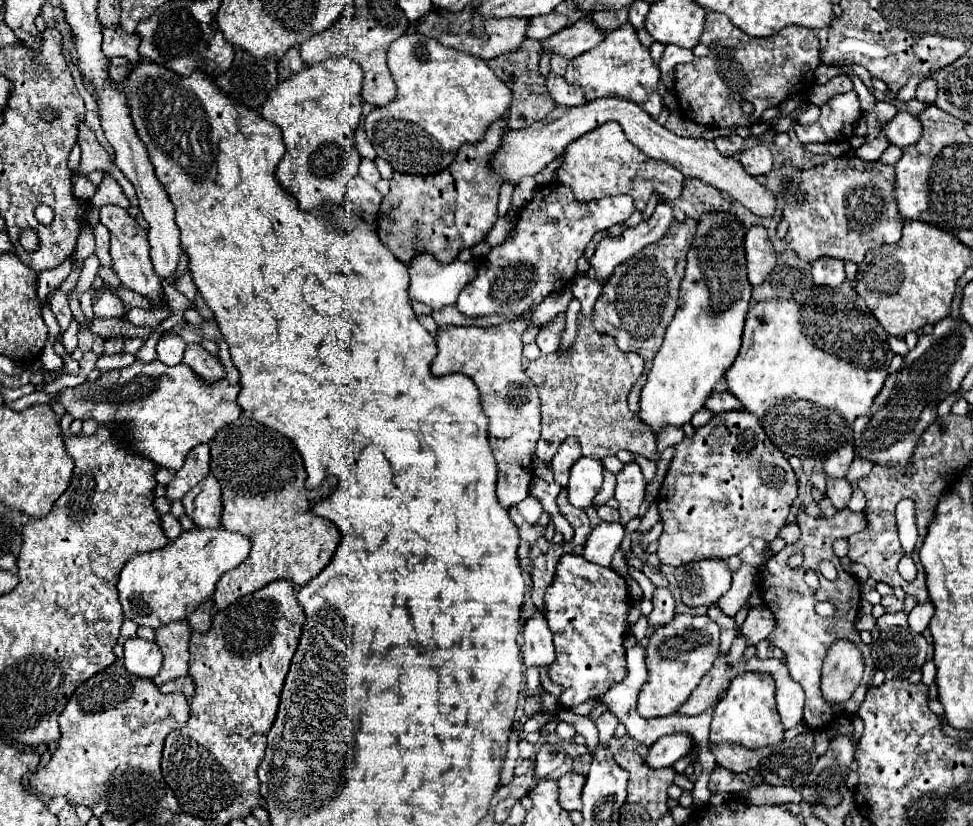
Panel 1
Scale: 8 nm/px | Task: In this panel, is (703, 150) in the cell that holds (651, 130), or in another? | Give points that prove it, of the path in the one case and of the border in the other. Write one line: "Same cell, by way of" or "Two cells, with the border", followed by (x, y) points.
Same cell, by way of (678, 142)

